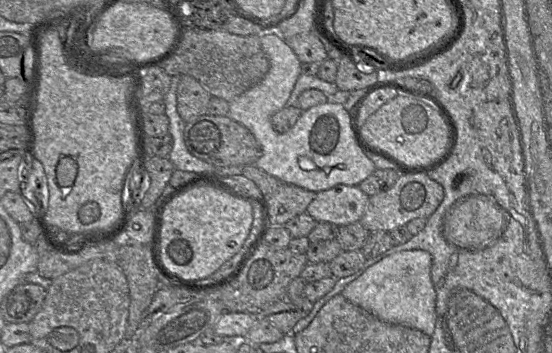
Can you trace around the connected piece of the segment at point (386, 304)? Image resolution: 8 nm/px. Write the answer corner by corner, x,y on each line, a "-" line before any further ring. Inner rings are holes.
404,250
364,268
341,294
382,321
417,329
431,336
436,325
436,294
431,280
431,256
424,250

